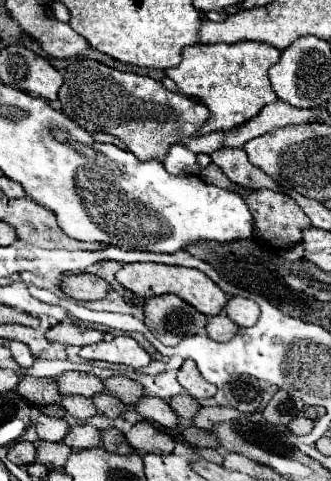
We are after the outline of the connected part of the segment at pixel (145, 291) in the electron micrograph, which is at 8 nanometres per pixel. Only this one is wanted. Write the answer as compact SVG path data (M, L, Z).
M126 263L116 273L116 279L120 285L130 289L136 297L148 299L148 297L156 297L164 293L174 293L204 315L222 313L224 305L230 299L230 295L226 295L208 275L204 275L198 269L188 269L188 267L170 267L170 265L158 265L158 263Z

